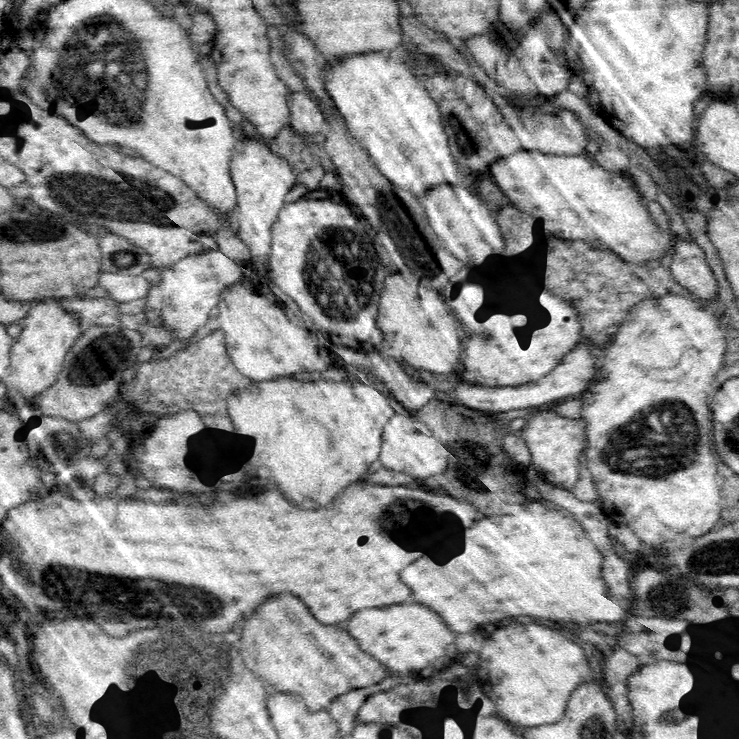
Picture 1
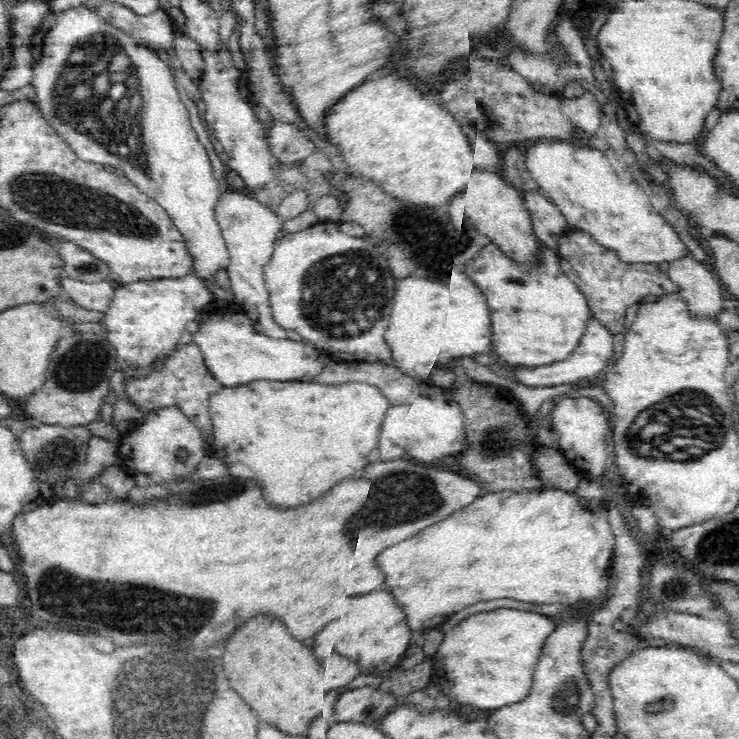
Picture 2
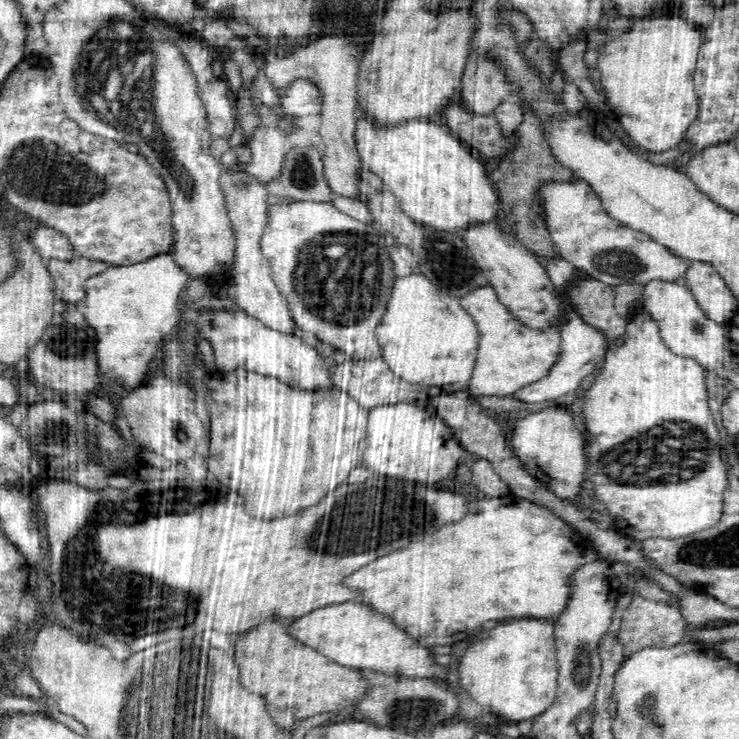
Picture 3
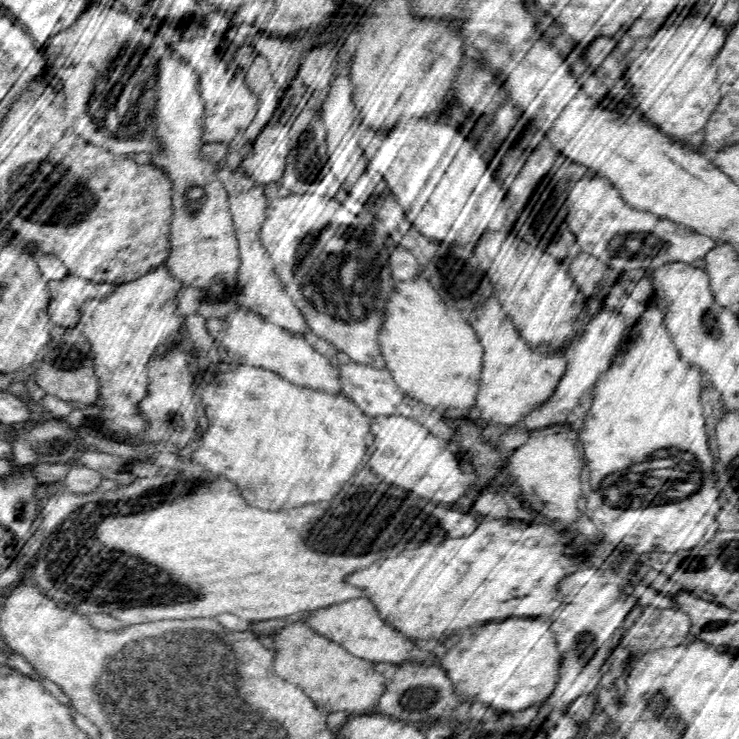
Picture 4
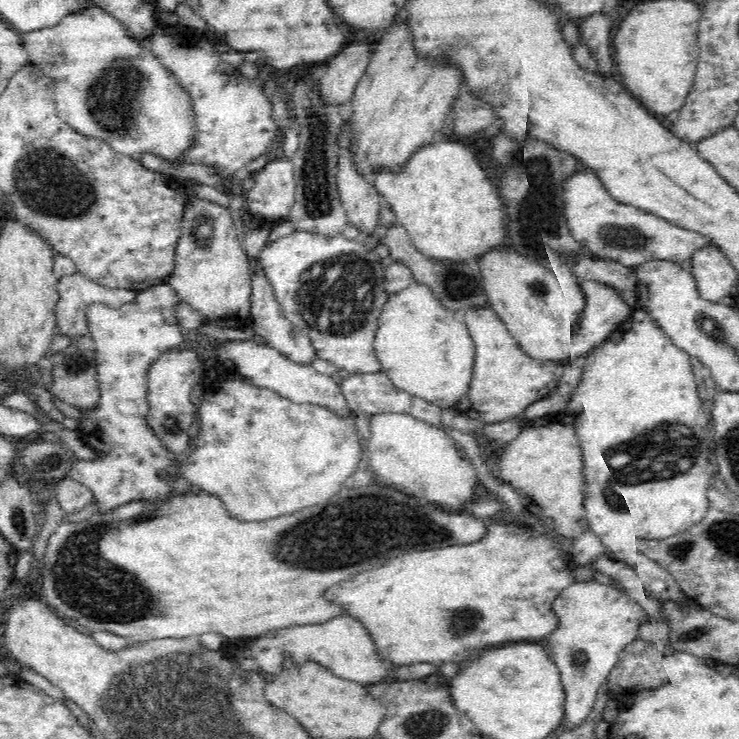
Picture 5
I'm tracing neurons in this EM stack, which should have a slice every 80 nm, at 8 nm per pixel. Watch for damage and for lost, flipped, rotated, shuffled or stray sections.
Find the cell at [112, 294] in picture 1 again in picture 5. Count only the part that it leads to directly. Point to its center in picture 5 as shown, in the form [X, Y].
[76, 293]

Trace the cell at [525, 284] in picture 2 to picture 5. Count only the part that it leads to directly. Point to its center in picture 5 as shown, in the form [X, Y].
[505, 382]

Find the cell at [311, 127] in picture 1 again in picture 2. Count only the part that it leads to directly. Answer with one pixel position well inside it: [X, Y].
[290, 144]

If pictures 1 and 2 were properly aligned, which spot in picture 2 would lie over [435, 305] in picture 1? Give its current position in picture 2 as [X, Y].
[461, 278]

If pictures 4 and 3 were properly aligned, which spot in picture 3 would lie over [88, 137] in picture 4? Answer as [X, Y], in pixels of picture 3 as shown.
[82, 116]

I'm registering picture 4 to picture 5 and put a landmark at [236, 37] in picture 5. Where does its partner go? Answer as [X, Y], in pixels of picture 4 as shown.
[234, 14]

